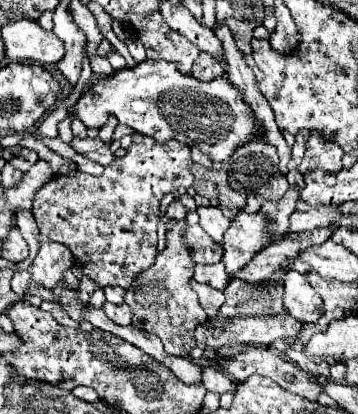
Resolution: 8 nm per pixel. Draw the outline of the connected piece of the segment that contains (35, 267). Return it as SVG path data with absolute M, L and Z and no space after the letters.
M43 239L37 257L31 263L31 279L47 289L63 283L63 273L73 265L69 247Z

